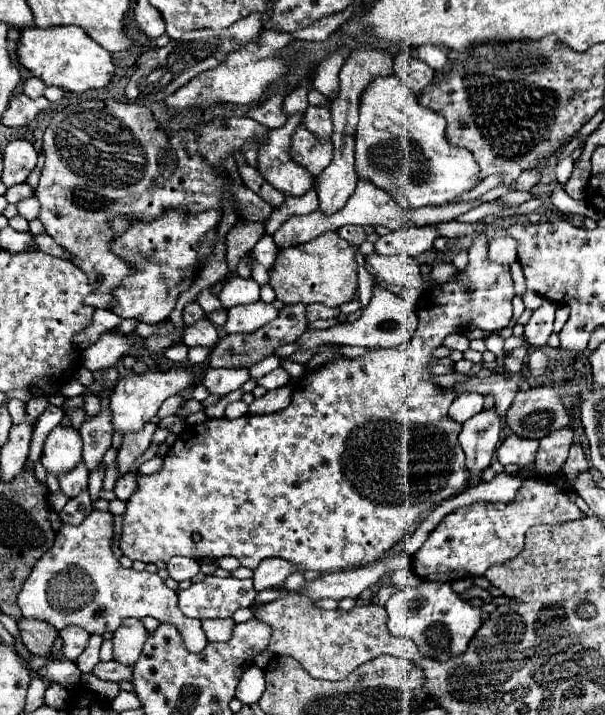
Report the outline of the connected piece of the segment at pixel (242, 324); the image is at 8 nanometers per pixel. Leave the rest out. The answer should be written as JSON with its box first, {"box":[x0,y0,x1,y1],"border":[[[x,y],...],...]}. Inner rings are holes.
{"box":[225,301,279,333],"border":[[[257,301],[245,307],[233,307],[229,309],[229,321],[225,323],[225,331],[227,333],[253,333],[255,329],[273,321],[277,315],[279,311],[273,307],[273,303],[265,303],[265,301]]]}

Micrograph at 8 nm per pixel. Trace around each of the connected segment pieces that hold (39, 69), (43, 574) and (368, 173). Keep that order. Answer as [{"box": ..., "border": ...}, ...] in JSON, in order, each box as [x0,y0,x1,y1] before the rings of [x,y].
[{"box":[17,25,113,93],"border":[[[63,25],[63,27],[29,27],[21,33],[17,43],[17,61],[29,69],[35,77],[41,77],[45,85],[61,87],[63,91],[83,93],[91,89],[105,87],[113,77],[113,61],[111,53],[105,51],[101,45],[93,43],[89,35],[81,27]]]},{"box":[19,509,207,653],"border":[[[93,509],[81,525],[63,525],[57,533],[55,545],[35,563],[31,577],[23,583],[19,595],[19,609],[27,619],[41,619],[59,631],[77,625],[89,633],[117,631],[123,619],[155,617],[159,623],[169,623],[181,633],[187,651],[201,653],[207,637],[201,621],[181,615],[177,607],[177,593],[167,589],[157,573],[125,569],[111,549],[113,515],[109,511]]]},{"box":[355,75,479,209],"border":[[[397,75],[373,79],[361,97],[355,171],[359,179],[369,179],[385,191],[401,191],[415,209],[425,205],[447,205],[447,201],[479,185],[479,167],[473,155],[467,149],[447,143],[445,119],[421,107]]]}]

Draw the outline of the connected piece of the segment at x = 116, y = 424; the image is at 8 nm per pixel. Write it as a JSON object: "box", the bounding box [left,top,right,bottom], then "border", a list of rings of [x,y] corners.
{"box":[111,369,195,433],"border":[[[169,369],[169,371],[149,371],[143,375],[127,375],[121,377],[113,389],[111,395],[111,411],[113,411],[113,429],[119,429],[123,433],[129,431],[139,431],[145,421],[149,421],[153,415],[157,415],[161,403],[171,397],[177,395],[181,391],[185,391],[187,387],[191,387],[195,383],[195,377],[191,371],[187,369]]]}

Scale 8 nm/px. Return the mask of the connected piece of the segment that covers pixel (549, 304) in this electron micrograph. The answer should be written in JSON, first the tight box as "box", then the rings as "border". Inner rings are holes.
{"box":[525,301,557,347],"border":[[[543,301],[543,305],[539,309],[533,311],[531,319],[525,323],[525,339],[529,345],[533,347],[543,347],[549,339],[549,335],[553,333],[553,319],[555,319],[555,311],[557,311],[557,303],[553,301]]]}

